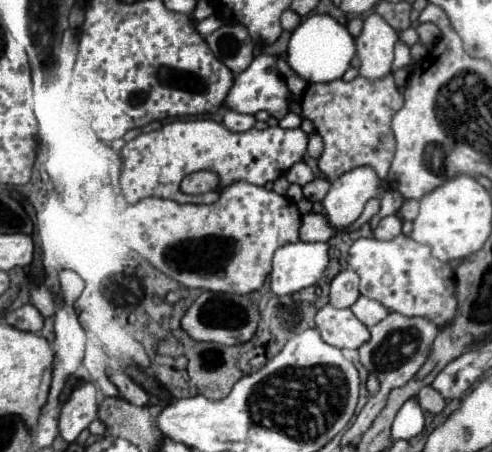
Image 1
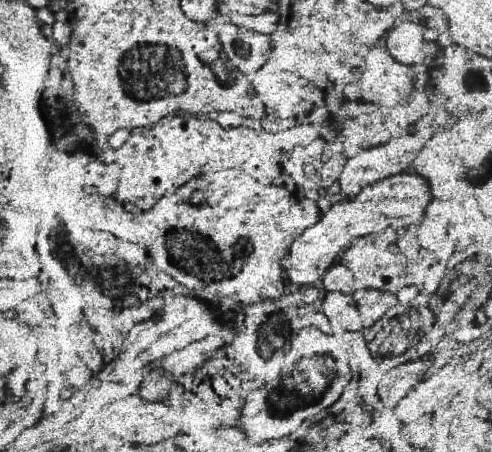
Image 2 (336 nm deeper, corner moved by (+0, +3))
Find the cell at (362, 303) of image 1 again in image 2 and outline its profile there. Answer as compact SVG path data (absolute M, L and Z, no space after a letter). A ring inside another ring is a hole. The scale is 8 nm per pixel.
M369 287L355 291L353 301L357 303L357 307L361 311L363 327L371 327L389 309L389 303L395 305L395 299L387 291L369 289Z

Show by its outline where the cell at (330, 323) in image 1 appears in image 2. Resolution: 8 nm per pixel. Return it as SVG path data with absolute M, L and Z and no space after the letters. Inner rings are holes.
M337 291L327 293L327 297L323 299L323 305L321 305L321 311L327 315L327 319L331 321L337 335L363 329L359 309L357 309L355 301L345 293L337 293Z

